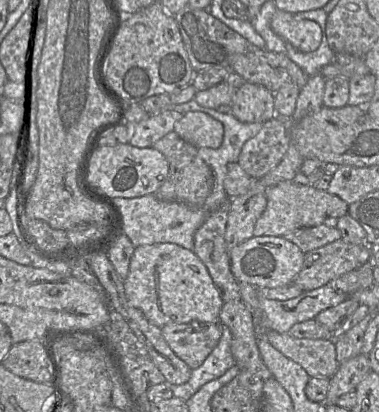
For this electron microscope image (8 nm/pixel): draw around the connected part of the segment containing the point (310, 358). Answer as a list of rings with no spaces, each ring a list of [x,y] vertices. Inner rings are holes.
[[[263,329],[259,336],[299,364],[311,378],[331,378],[338,369],[339,362],[332,339],[299,339],[270,329]]]

